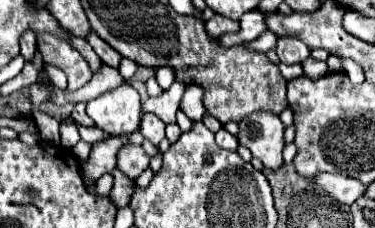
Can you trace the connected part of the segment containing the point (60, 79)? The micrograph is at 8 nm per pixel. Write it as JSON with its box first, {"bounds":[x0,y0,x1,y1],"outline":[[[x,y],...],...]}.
{"bounds":[43,63,67,90],"outline":[[[44,63],[43,67],[55,86],[62,90],[66,89],[67,77],[65,73],[63,73],[63,71],[61,71],[59,68],[56,68],[46,63]]]}

